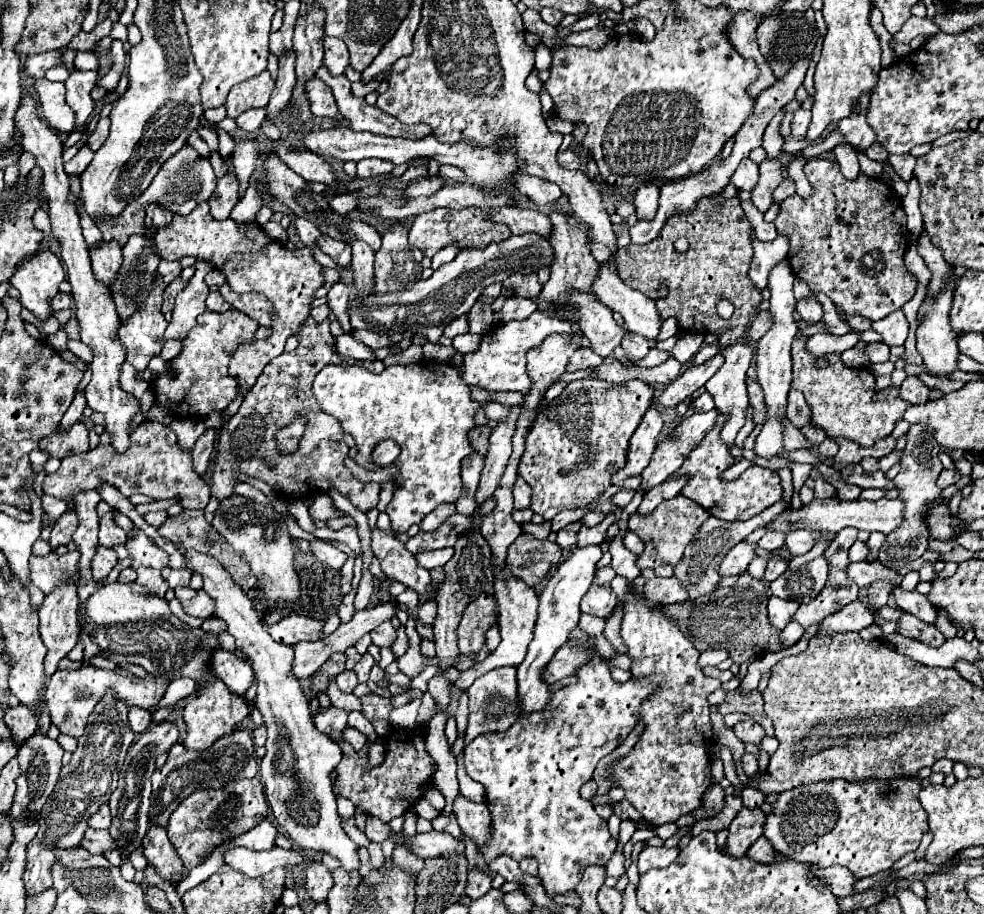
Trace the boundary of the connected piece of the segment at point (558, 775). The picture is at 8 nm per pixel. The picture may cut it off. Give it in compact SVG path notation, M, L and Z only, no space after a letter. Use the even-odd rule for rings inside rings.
M577 626L567 642L581 642L589 650L587 664L575 672L577 682L557 690L543 710L519 718L505 732L479 734L465 748L467 774L483 784L491 812L491 838L481 850L485 864L503 854L517 862L535 858L547 896L573 890L587 866L607 864L615 852L617 840L609 834L607 820L579 796L579 788L591 780L597 762L629 736L639 722L641 702L663 680L653 674L617 684L603 656L595 652L593 636Z

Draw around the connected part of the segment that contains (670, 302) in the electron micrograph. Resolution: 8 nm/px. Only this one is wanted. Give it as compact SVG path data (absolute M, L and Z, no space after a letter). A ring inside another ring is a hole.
M719 194L711 200L701 200L699 208L691 212L691 216L673 216L653 242L619 248L615 254L617 274L625 284L655 300L661 320L675 318L681 330L699 334L705 334L707 330L711 334L721 334L723 344L735 344L737 338L747 332L747 320L755 316L755 308L761 304L761 292L747 276L753 258L749 234L753 234L753 228L739 206L739 198L725 200ZM681 236L691 244L685 254L679 254L673 248L673 242ZM663 280L669 286L667 298L657 296ZM719 300L733 302L735 312L729 320L723 320L717 314Z

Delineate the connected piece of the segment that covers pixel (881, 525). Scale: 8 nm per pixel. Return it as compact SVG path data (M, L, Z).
M813 498L811 504L801 506L799 510L795 510L795 508L785 510L775 520L771 520L767 524L767 528L769 530L777 530L777 532L793 532L793 530L803 528L803 530L817 530L817 532L827 530L827 532L835 532L837 534L845 526L851 526L851 528L857 528L857 530L889 534L903 522L903 508L905 508L905 504L899 498L895 498L895 500L881 498L877 502L867 502L867 500L847 502L847 500L839 500L839 498L825 498L825 500Z

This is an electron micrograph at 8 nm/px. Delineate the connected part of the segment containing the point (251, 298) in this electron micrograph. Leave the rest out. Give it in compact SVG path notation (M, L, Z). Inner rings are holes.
M223 284L219 292L223 294L223 298L235 310L245 312L247 316L251 316L253 320L257 320L259 325L272 327L273 306L271 306L271 302L267 298L263 298L259 294L237 294L227 284Z

